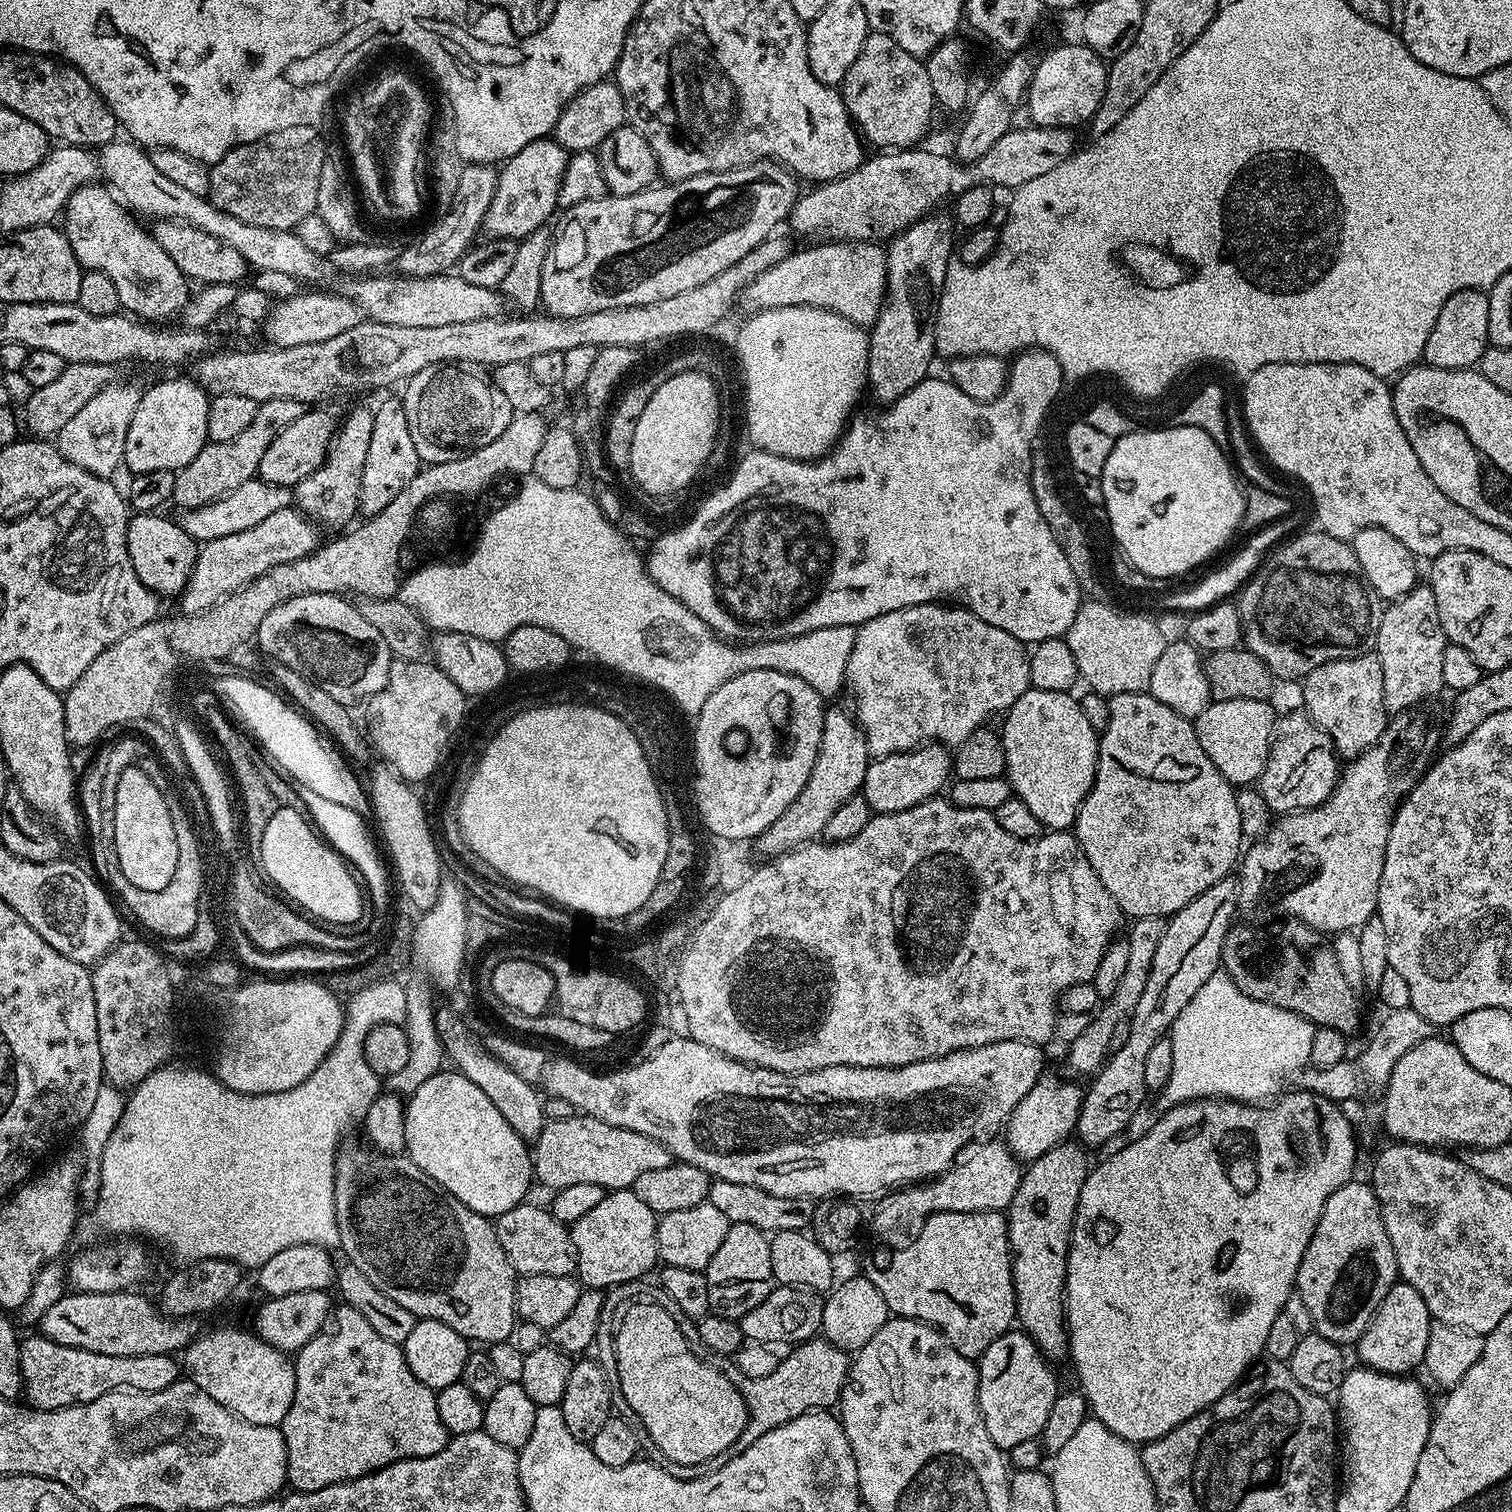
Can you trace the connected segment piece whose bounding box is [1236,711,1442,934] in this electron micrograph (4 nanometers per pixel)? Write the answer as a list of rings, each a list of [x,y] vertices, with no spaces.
[[[1411,711],[1402,712],[1393,715],[1389,719],[1386,730],[1382,734],[1382,738],[1378,738],[1378,742],[1373,748],[1367,748],[1362,756],[1349,759],[1348,764],[1343,765],[1342,771],[1339,773],[1336,781],[1336,788],[1332,791],[1331,796],[1328,797],[1327,802],[1319,804],[1317,808],[1310,808],[1307,812],[1289,812],[1281,815],[1269,827],[1266,835],[1263,838],[1257,839],[1256,844],[1252,849],[1243,853],[1242,859],[1238,864],[1238,883],[1236,886],[1236,903],[1238,905],[1239,915],[1257,916],[1263,922],[1272,922],[1277,918],[1291,918],[1300,921],[1300,923],[1316,929],[1318,932],[1325,934],[1341,934],[1351,933],[1353,930],[1358,930],[1365,924],[1365,922],[1372,916],[1377,915],[1376,903],[1378,902],[1378,886],[1382,882],[1382,866],[1386,858],[1386,842],[1390,834],[1390,826],[1392,820],[1396,817],[1396,813],[1404,799],[1409,792],[1412,791],[1413,786],[1420,780],[1421,776],[1428,771],[1434,757],[1437,755],[1438,749],[1442,744],[1442,732],[1438,727],[1435,728],[1430,721],[1424,716],[1412,716]]]

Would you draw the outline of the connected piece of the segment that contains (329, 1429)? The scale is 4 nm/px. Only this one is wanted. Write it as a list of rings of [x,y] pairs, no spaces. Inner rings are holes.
[[[346,1303],[333,1307],[331,1317],[323,1332],[310,1338],[302,1350],[295,1353],[294,1363],[296,1365],[296,1377],[294,1378],[294,1398],[290,1402],[290,1410],[286,1410],[286,1418],[278,1425],[280,1432],[286,1442],[286,1458],[288,1459],[288,1484],[298,1492],[313,1492],[322,1490],[326,1486],[334,1486],[338,1482],[353,1480],[359,1476],[365,1476],[371,1472],[377,1472],[379,1468],[390,1466],[399,1460],[409,1460],[410,1458],[426,1458],[430,1454],[438,1454],[448,1444],[450,1439],[446,1426],[442,1426],[442,1418],[438,1418],[438,1402],[436,1392],[430,1386],[418,1382],[414,1378],[410,1366],[406,1366],[403,1347],[378,1334],[358,1310],[354,1310]]]

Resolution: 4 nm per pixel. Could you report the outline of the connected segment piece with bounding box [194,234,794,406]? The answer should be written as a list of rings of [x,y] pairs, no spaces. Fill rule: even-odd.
[[[776,234],[769,236],[768,239],[758,246],[754,246],[754,250],[750,250],[750,254],[745,254],[744,257],[738,258],[738,262],[734,262],[734,266],[730,266],[726,270],[722,270],[722,274],[710,278],[710,282],[702,282],[702,286],[694,286],[694,290],[685,290],[682,294],[674,294],[674,298],[662,298],[662,302],[650,302],[646,306],[626,306],[618,310],[598,310],[598,314],[586,314],[582,318],[558,318],[557,316],[549,316],[547,314],[518,314],[514,316],[514,320],[497,318],[494,320],[479,320],[478,322],[458,322],[454,326],[422,326],[421,328],[418,326],[390,326],[377,320],[364,318],[361,319],[358,326],[353,326],[350,330],[337,334],[335,338],[326,338],[326,342],[310,342],[306,346],[290,346],[289,348],[263,346],[264,348],[254,348],[250,352],[218,352],[219,350],[212,350],[195,361],[196,373],[194,373],[194,379],[197,384],[202,385],[209,397],[221,396],[222,394],[242,394],[242,398],[250,398],[257,402],[265,400],[296,400],[299,404],[312,406],[320,402],[323,396],[332,396],[335,392],[346,391],[347,388],[388,388],[391,384],[398,383],[397,385],[399,385],[401,382],[407,382],[414,374],[418,374],[418,370],[426,370],[426,366],[434,366],[435,364],[459,364],[461,366],[480,366],[476,364],[495,366],[497,364],[505,364],[506,362],[522,362],[523,364],[527,364],[530,358],[535,358],[538,354],[547,354],[549,352],[563,353],[566,350],[574,350],[574,346],[594,346],[597,350],[609,348],[610,346],[636,348],[637,346],[641,346],[640,344],[652,344],[655,340],[672,340],[675,336],[700,336],[703,332],[710,331],[731,310],[732,303],[735,300],[737,303],[738,297],[743,293],[744,288],[750,286],[750,282],[754,282],[754,278],[758,278],[758,274],[766,274],[766,270],[770,270],[770,266],[778,266],[778,262],[782,262],[782,258],[786,258],[794,251],[793,245],[788,245],[786,241],[779,240],[778,237],[779,235]]]

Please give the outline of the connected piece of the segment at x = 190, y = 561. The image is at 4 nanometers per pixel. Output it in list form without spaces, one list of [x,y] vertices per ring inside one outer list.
[[[136,514],[128,522],[126,550],[130,554],[134,574],[138,574],[138,582],[142,582],[142,586],[155,592],[157,597],[176,598],[188,585],[196,565],[198,544],[175,519],[167,520],[164,514]]]

